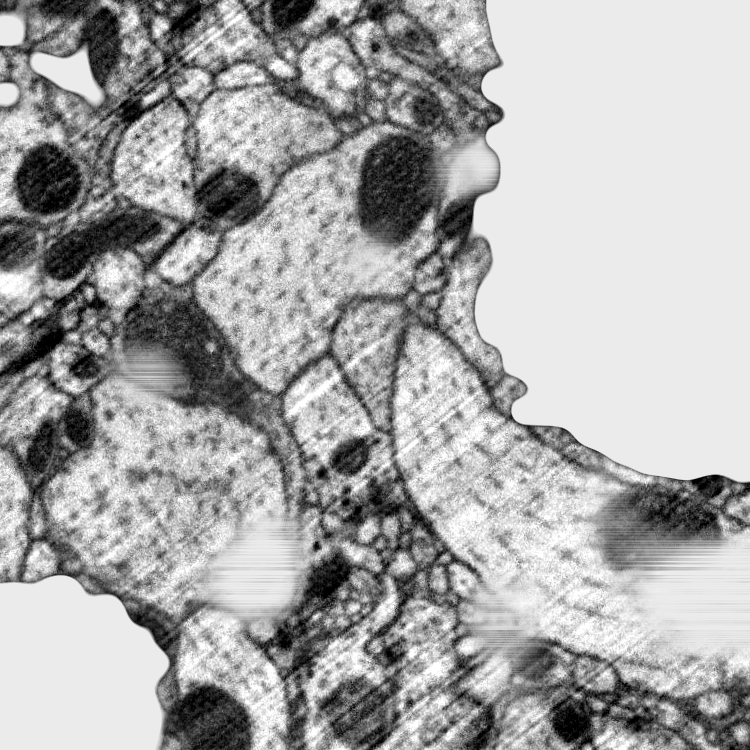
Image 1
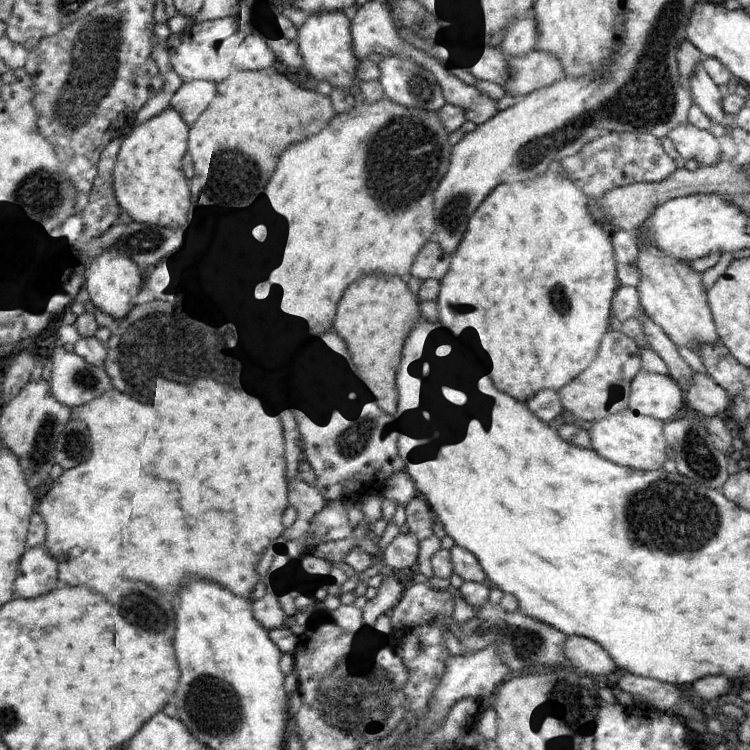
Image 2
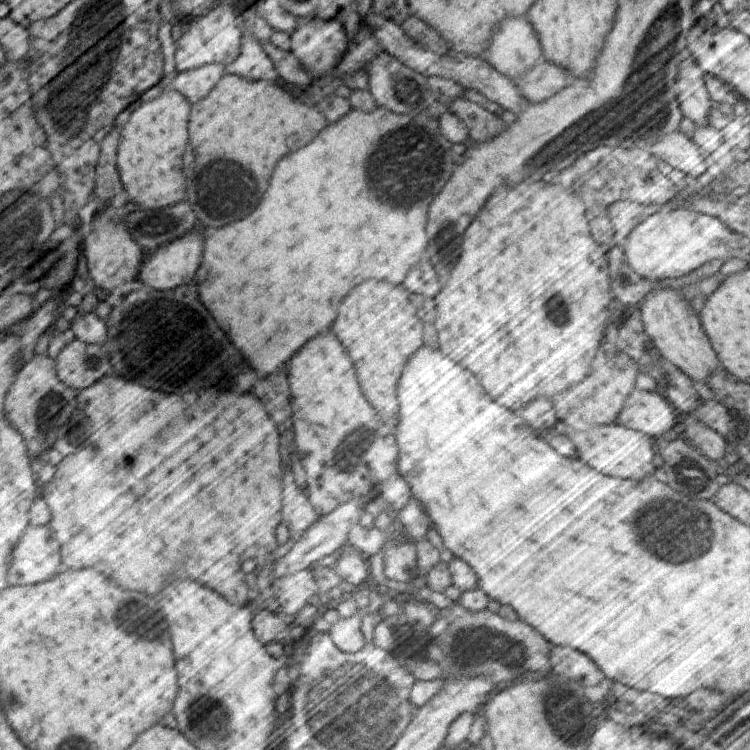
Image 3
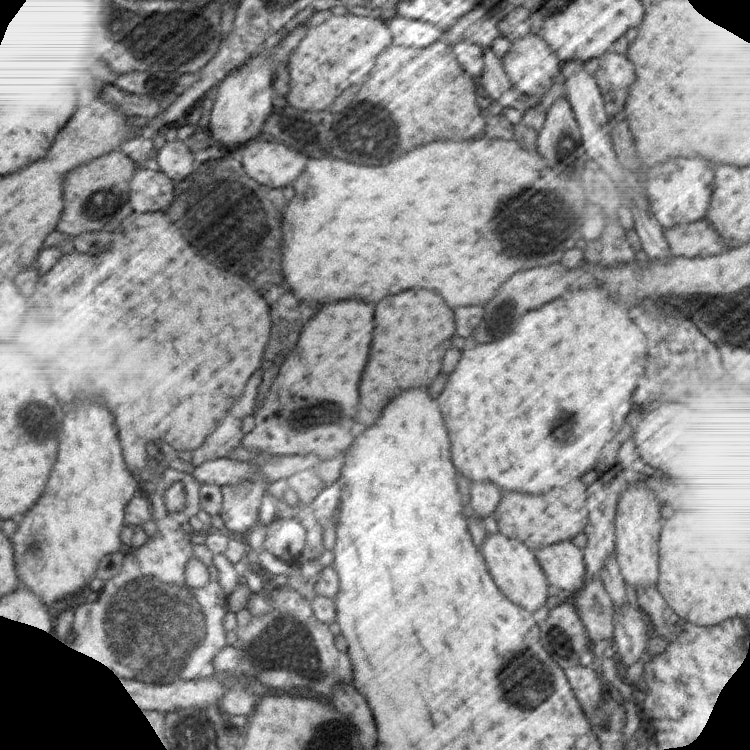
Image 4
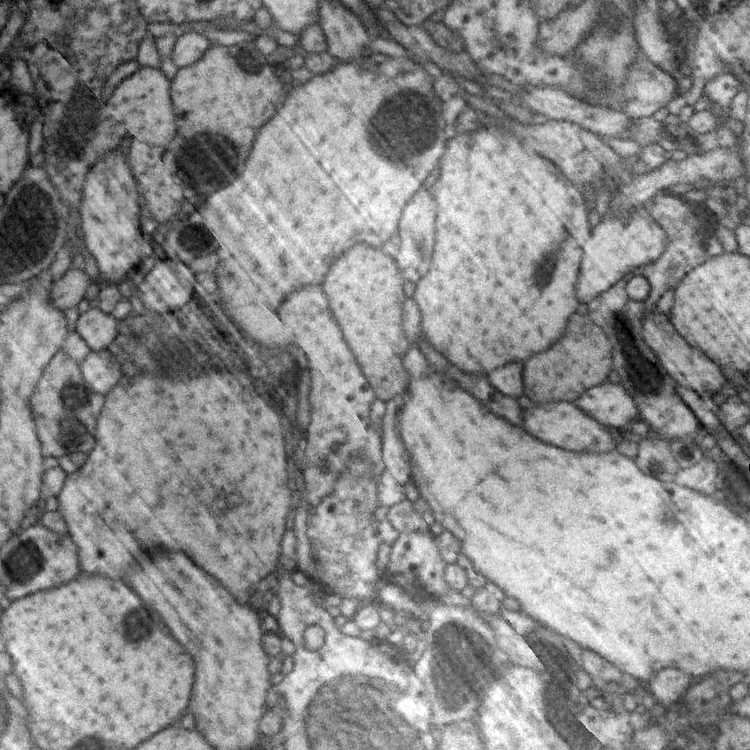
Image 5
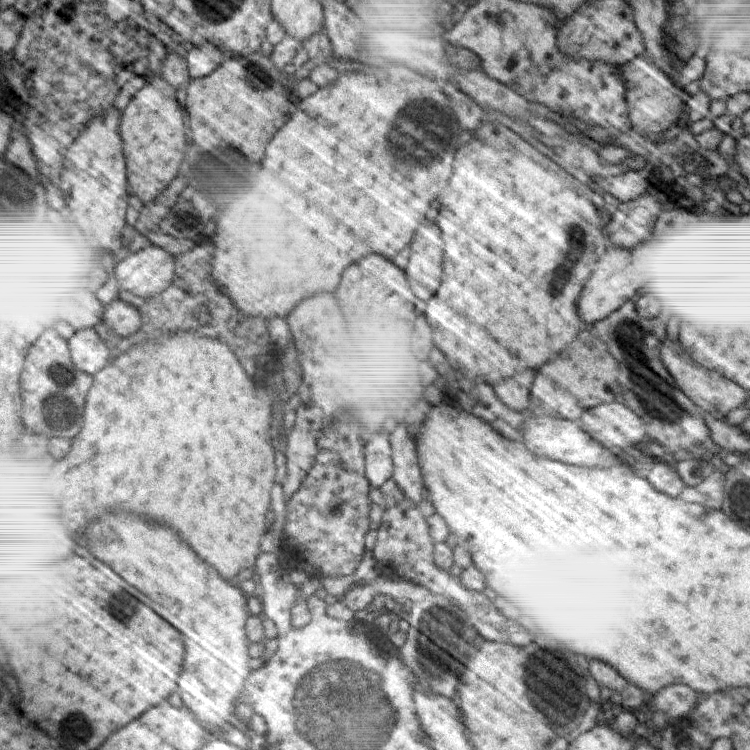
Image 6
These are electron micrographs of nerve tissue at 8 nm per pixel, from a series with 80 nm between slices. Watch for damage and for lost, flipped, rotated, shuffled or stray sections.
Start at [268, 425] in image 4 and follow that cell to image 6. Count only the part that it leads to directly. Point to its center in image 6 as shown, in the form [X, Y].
[334, 384]

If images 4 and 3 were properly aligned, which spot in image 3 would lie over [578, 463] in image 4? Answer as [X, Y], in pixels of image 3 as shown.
[590, 324]

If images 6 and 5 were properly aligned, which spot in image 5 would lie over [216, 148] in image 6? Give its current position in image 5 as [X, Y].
[203, 131]

